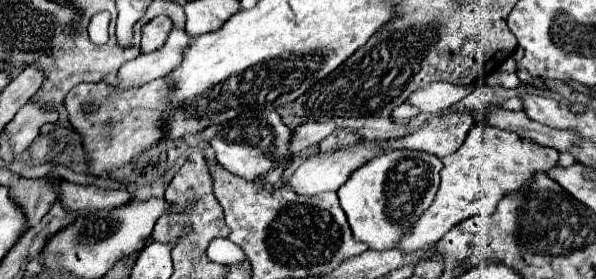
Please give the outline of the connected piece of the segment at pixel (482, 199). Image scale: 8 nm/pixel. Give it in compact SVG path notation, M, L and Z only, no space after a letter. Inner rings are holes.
M474 124L468 130L464 144L450 156L442 160L442 182L432 206L418 218L412 234L406 234L398 248L402 252L420 250L424 246L436 244L452 226L462 222L464 218L476 214L494 214L500 198L504 194L512 194L512 190L520 190L532 178L532 174L540 170L550 170L558 162L558 150L540 146L528 138L518 136L516 132L508 132L496 126Z

